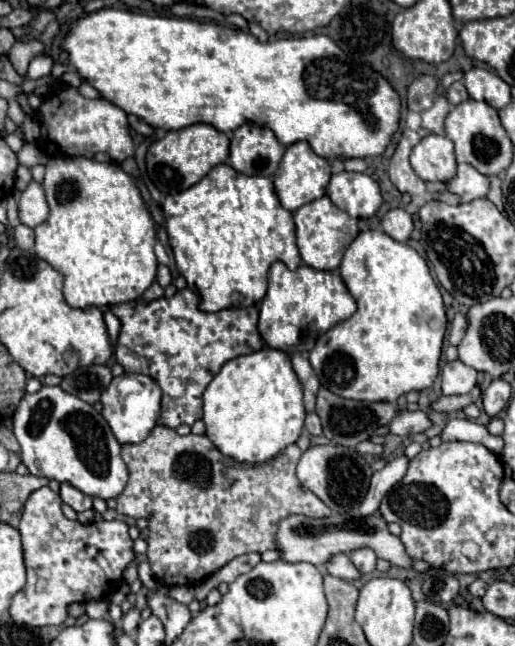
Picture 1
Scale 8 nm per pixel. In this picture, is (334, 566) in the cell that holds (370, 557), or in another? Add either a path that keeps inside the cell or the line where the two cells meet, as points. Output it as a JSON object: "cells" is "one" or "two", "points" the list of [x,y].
{"cells":"two","points":[[348,554],[349,558],[351,559],[351,562],[353,562],[353,564],[362,572],[363,577]]}

